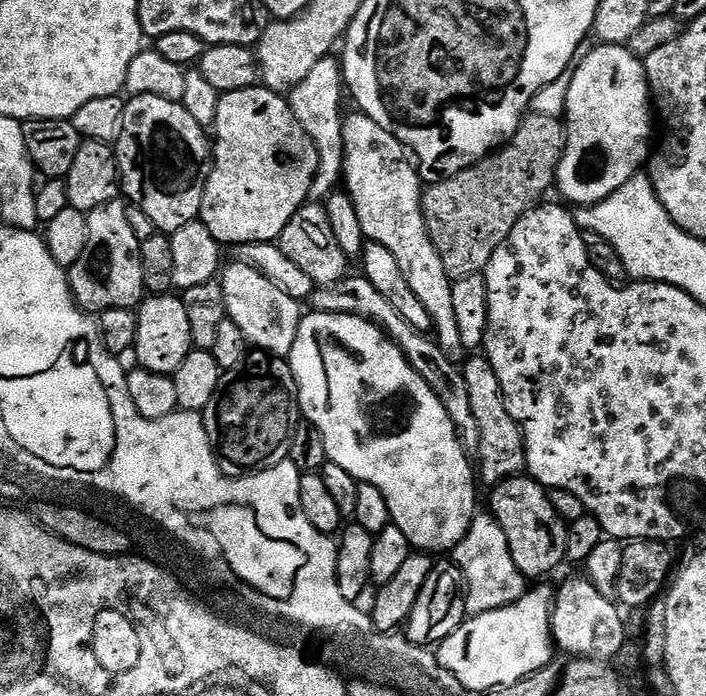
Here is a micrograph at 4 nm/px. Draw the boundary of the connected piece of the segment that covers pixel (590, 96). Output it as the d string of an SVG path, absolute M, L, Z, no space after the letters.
M597 43L595 47L579 57L578 63L570 72L572 81L568 80L566 84L568 97L564 116L568 141L556 171L554 184L557 189L560 187L561 194L572 206L591 206L610 198L614 190L626 186L626 182L630 182L630 178L638 175L647 165L654 148L654 101L648 90L648 75L644 69L643 59L622 44Z

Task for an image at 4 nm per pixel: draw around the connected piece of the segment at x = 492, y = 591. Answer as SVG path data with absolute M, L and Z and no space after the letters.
M491 514L472 517L468 533L454 549L454 563L460 568L466 585L462 605L469 617L510 606L518 602L526 591L526 578L518 570L518 566L514 566L514 558L510 558L510 542L506 542L502 526Z

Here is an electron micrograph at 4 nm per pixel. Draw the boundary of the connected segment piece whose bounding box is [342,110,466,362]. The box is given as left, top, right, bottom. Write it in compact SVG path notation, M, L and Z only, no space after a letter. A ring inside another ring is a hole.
M353 111L353 116L350 114L344 116L344 174L342 177L343 187L348 193L348 197L354 202L354 206L358 210L358 222L362 226L365 237L371 243L381 244L386 246L386 250L390 250L390 254L394 254L394 258L398 258L398 266L402 266L402 274L406 274L406 282L410 286L410 290L414 290L414 294L418 294L418 302L422 302L422 306L426 306L426 312L430 314L432 319L431 331L434 333L434 339L439 344L441 350L454 362L460 362L465 359L466 349L462 346L462 334L458 331L458 318L454 315L454 294L452 293L453 277L449 276L446 266L442 262L442 258L438 254L438 250L434 246L434 242L428 233L426 226L426 218L424 217L424 192L422 191L422 181L417 165L414 163L413 157L410 155L404 143L393 134L387 132L382 126L378 126L378 122L374 122L374 118L365 116L363 112Z

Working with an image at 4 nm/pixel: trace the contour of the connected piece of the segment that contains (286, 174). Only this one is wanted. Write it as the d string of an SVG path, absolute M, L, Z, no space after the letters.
M263 86L225 92L218 102L214 147L198 219L221 246L279 241L286 222L309 197L319 161L314 142L281 93Z

